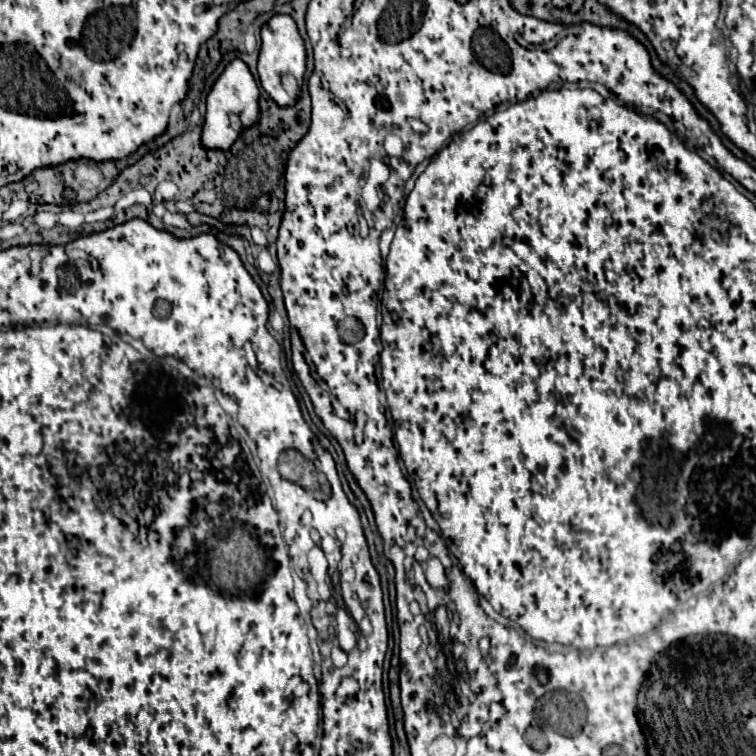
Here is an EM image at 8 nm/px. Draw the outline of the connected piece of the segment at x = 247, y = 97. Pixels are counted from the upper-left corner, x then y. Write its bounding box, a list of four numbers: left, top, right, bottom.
[202,60,260,150]

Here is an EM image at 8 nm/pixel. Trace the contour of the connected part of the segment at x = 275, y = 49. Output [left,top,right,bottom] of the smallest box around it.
[258,14,306,106]

